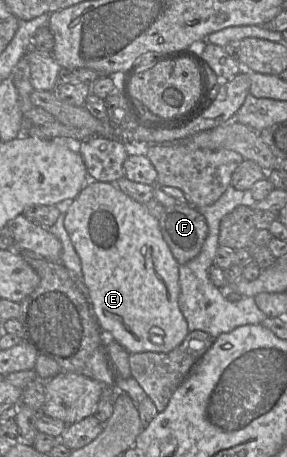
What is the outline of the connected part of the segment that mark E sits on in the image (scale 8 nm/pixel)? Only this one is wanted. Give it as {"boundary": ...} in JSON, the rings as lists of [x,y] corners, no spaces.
{"boundary":[[[90,180],[68,205],[64,227],[78,253],[88,301],[104,337],[121,344],[129,354],[169,352],[188,335],[187,321],[179,304],[179,263],[164,240],[159,219],[121,191],[115,183]]]}

